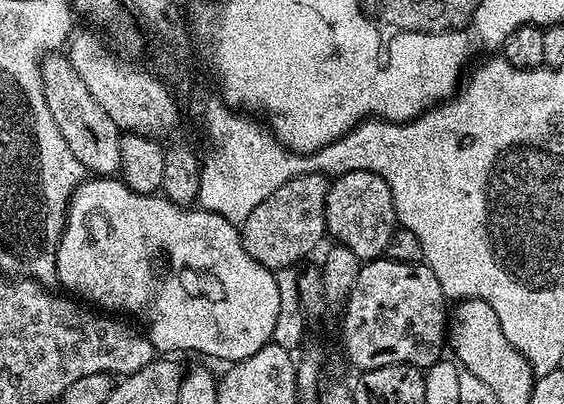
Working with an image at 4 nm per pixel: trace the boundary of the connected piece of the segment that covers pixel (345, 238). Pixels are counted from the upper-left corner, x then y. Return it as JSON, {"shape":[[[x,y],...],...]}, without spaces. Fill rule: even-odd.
{"shape":[[[363,170],[336,177],[325,196],[325,227],[336,243],[351,250],[362,262],[384,257],[387,242],[391,242],[391,234],[399,227],[391,186],[379,174]]]}

